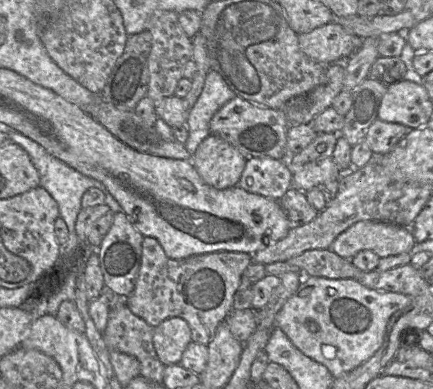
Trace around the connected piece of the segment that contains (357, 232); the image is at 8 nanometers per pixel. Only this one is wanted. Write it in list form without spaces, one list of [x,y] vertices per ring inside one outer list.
[[[362,220],[339,234],[329,249],[348,260],[361,250],[373,251],[384,258],[410,252],[415,243],[408,227]]]

